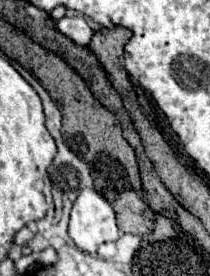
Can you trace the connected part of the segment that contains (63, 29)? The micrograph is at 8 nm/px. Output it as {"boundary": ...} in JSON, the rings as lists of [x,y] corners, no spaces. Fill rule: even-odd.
{"boundary":[[[65,16],[65,18],[57,20],[57,30],[81,46],[87,46],[93,38],[93,30],[89,28],[89,24],[85,22],[83,16],[75,16],[75,18]]]}

